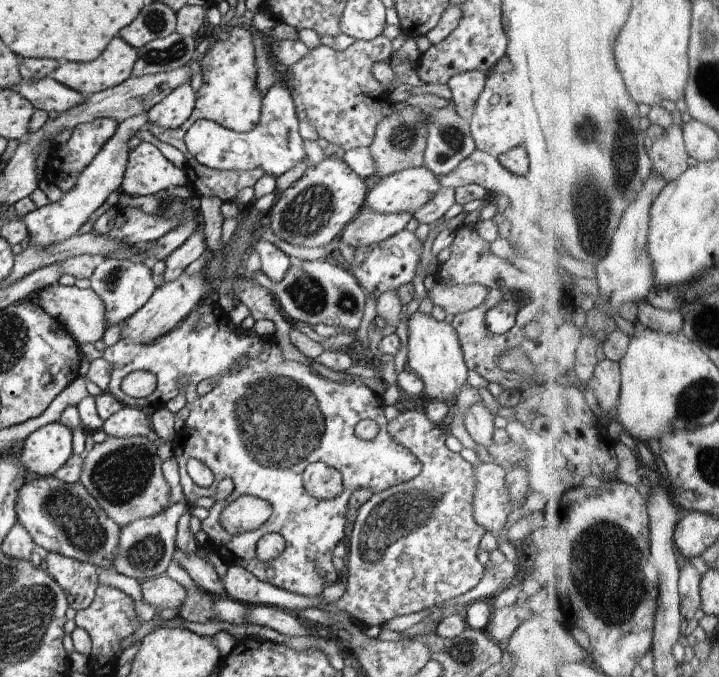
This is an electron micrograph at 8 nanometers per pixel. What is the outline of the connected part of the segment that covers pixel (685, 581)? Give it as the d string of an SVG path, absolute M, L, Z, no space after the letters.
M693 562L683 567L681 578L681 593L683 594L683 613L688 620L696 618L698 610L703 608L703 580L702 574Z

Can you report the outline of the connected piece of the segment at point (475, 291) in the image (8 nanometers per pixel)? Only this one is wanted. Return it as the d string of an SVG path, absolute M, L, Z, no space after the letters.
M433 279L428 283L427 292L433 306L440 306L449 318L487 304L485 301L487 294L489 292L484 285L446 286L446 284L435 283Z

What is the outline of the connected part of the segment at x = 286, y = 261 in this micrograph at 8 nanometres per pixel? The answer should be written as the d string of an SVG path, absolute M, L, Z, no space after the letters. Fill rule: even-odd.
M257 240L253 242L251 250L256 250L261 262L261 271L272 280L272 282L280 282L286 271L291 266L292 258L274 244L266 242L266 240Z

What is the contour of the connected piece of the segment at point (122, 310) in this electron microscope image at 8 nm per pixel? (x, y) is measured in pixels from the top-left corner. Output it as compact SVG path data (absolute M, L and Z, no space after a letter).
M126 258L106 259L96 267L92 278L89 279L91 289L104 302L106 328L119 324L138 312L148 302L158 285L157 279L152 274L150 264L126 260Z

